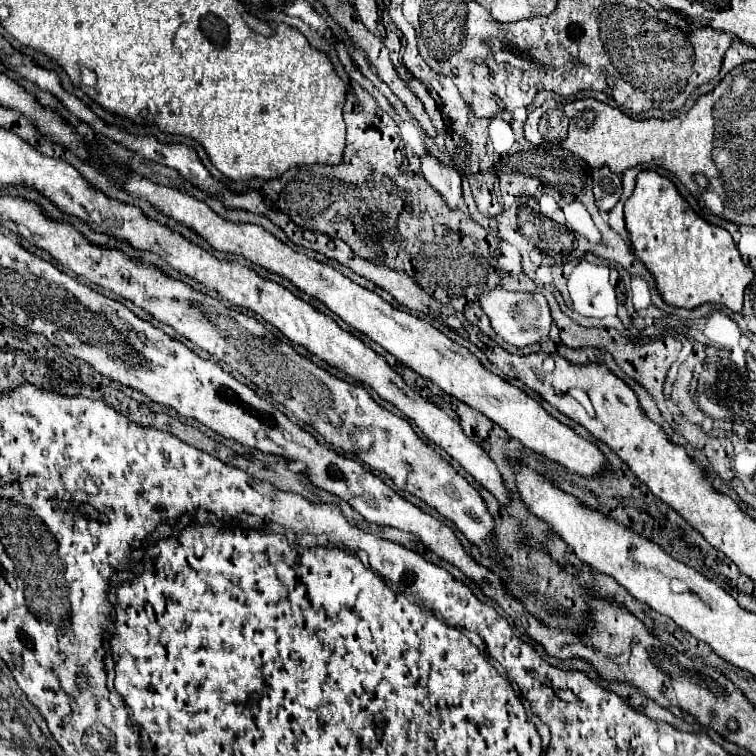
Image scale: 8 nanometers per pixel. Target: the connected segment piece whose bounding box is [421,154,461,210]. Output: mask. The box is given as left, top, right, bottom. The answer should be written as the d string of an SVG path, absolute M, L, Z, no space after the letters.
M421 154L423 178L431 184L433 190L447 202L451 210L455 210L461 202L461 176L455 168L439 164L433 156Z

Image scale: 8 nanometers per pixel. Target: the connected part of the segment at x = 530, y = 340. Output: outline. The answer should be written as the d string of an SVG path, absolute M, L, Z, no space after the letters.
M495 288L491 292L483 292L479 296L481 310L489 316L489 322L499 338L515 348L525 348L547 338L551 328L551 314L543 294L527 294L527 292L507 292L503 288Z

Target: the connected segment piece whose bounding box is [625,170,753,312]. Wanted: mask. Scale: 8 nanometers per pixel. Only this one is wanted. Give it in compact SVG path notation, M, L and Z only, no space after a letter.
M641 170L637 174L633 194L625 202L625 228L631 236L633 254L647 266L647 270L655 278L657 292L665 304L687 310L695 310L701 304L723 304L733 312L741 312L743 294L753 278L753 270L743 264L731 234L697 216L667 178L659 176L653 170Z

